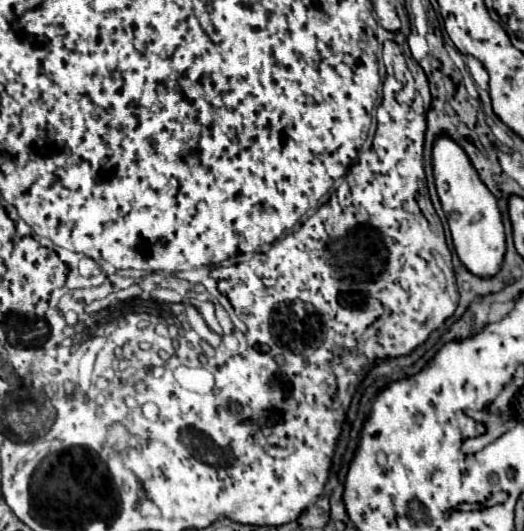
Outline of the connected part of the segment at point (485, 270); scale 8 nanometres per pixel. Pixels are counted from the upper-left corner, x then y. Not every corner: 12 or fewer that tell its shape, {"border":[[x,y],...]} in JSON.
{"border":[[447,133],[433,177],[461,263],[495,275],[505,255],[497,199]]}

